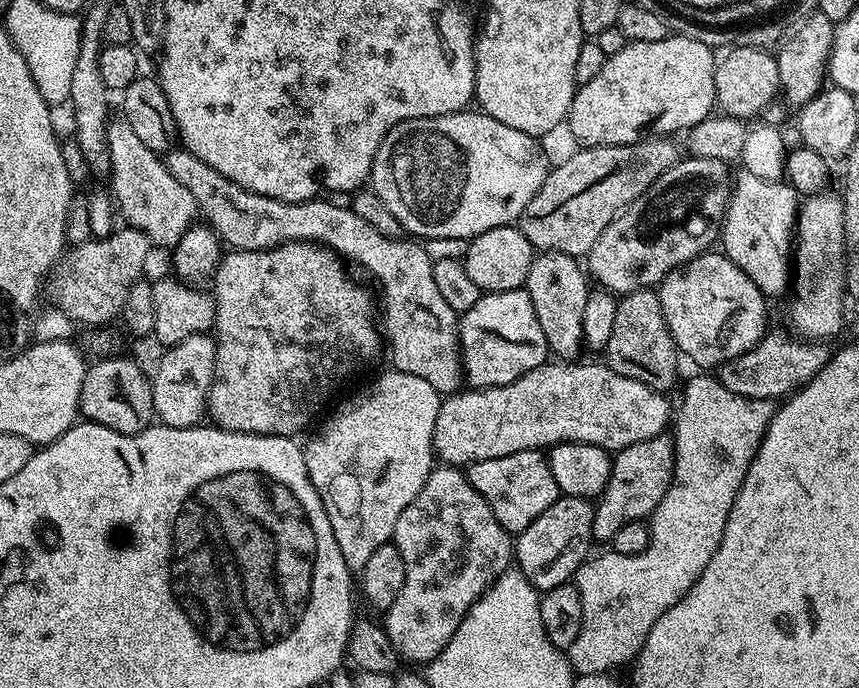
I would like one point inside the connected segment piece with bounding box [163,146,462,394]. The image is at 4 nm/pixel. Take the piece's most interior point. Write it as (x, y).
(422, 336)

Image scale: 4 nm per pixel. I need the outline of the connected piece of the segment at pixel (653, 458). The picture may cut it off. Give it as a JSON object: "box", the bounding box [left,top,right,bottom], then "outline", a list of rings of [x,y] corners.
{"box":[593,434,676,542],"outline":[[[668,434],[646,438],[646,442],[634,442],[634,446],[626,446],[615,453],[610,478],[595,505],[593,541],[611,542],[626,522],[647,521],[672,484],[675,465],[676,446],[673,437]]]}

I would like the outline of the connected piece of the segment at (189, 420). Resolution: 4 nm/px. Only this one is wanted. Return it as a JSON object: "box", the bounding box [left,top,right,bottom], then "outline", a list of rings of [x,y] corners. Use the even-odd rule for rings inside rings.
{"box":[151,335,216,428],"outline":[[[211,335],[191,336],[184,338],[182,342],[165,347],[156,364],[156,373],[151,373],[152,393],[154,394],[155,419],[159,423],[171,428],[194,428],[205,419],[208,407],[208,395],[216,369],[216,341]]]}

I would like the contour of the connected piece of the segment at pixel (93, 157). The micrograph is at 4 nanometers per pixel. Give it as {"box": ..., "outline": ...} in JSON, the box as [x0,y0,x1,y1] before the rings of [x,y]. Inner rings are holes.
{"box":[70,3,112,177],"outline":[[[105,3],[96,4],[93,8],[92,6],[93,4],[82,16],[81,50],[78,52],[78,62],[76,62],[74,75],[70,82],[70,109],[72,108],[72,120],[76,123],[76,144],[80,147],[80,152],[84,155],[89,170],[107,177],[112,170],[108,153],[108,121],[110,119],[108,99],[110,99],[110,93],[106,82],[102,82],[98,60],[104,40],[104,27],[108,18],[109,5]]]}

